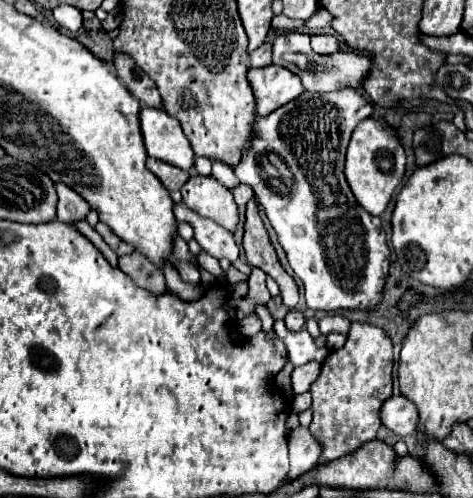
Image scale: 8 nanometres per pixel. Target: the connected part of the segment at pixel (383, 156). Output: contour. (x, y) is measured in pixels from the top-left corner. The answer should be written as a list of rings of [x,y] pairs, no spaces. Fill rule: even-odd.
[[[365,118],[351,136],[345,162],[345,176],[357,202],[369,214],[379,216],[387,208],[387,202],[391,200],[395,188],[401,184],[403,174],[405,174],[405,150],[401,146],[397,130],[389,126],[383,118]]]

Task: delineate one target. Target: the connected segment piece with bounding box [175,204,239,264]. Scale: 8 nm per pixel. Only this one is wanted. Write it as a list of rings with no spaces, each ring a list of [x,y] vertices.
[[[175,204],[175,218],[177,222],[189,222],[195,228],[195,240],[211,256],[227,258],[231,264],[239,260],[239,248],[233,240],[233,234],[215,224],[213,220],[193,214],[185,204]]]

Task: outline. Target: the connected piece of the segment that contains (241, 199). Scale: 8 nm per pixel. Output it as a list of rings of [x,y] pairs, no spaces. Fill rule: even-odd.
[[[239,184],[239,186],[231,188],[231,194],[235,196],[238,206],[246,206],[247,202],[253,198],[253,190],[247,184]]]

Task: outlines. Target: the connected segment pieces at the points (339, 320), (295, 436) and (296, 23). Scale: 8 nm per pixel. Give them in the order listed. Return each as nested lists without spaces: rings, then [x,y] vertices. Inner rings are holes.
[[[331,314],[331,316],[325,316],[321,318],[319,322],[319,328],[321,332],[327,336],[331,332],[339,332],[339,334],[347,334],[349,328],[351,328],[351,320],[345,318],[345,316],[337,316],[337,314]]]
[[[295,428],[289,434],[289,460],[291,460],[291,470],[287,474],[287,480],[295,480],[307,470],[315,468],[323,452],[321,442],[317,442],[307,428]]]
[[[283,14],[273,18],[273,28],[277,28],[277,30],[301,30],[303,26],[305,26],[303,20],[291,20],[291,18],[283,16]]]

